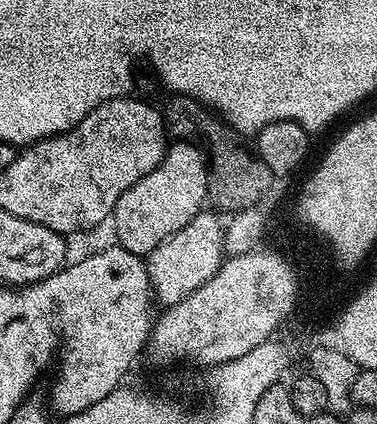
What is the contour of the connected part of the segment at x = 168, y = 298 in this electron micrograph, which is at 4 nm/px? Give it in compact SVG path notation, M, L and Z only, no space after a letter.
M204 210L196 214L189 226L181 226L177 234L165 238L161 246L153 249L145 258L147 273L151 279L151 291L160 305L170 306L181 302L181 298L189 298L193 290L205 286L213 274L222 266L225 253L223 251L224 221L214 211Z

